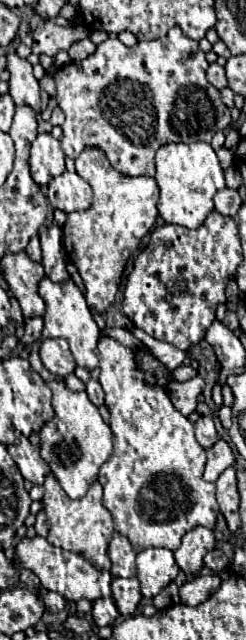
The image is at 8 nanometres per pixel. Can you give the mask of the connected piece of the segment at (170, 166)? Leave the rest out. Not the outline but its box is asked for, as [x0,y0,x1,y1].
[155,143,225,229]

